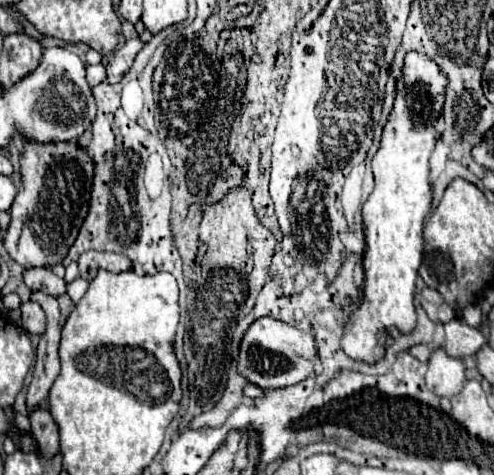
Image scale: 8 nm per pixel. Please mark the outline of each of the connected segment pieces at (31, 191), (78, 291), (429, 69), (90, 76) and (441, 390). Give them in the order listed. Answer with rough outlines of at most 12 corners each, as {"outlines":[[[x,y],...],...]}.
{"outlines":[[[24,142],[4,248],[60,264],[94,164],[76,142]],[[88,280],[68,282],[66,294],[78,302],[88,290]],[[404,56],[362,206],[364,290],[342,350],[416,324],[430,154],[448,86]],[[104,64],[88,66],[86,80],[92,88],[106,80]],[[434,350],[426,386],[452,398],[464,386],[464,364]]]}

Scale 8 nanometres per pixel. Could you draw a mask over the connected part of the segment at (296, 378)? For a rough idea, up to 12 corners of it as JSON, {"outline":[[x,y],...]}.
{"outline":[[260,318],[240,344],[238,372],[260,388],[314,374],[316,338]]}

